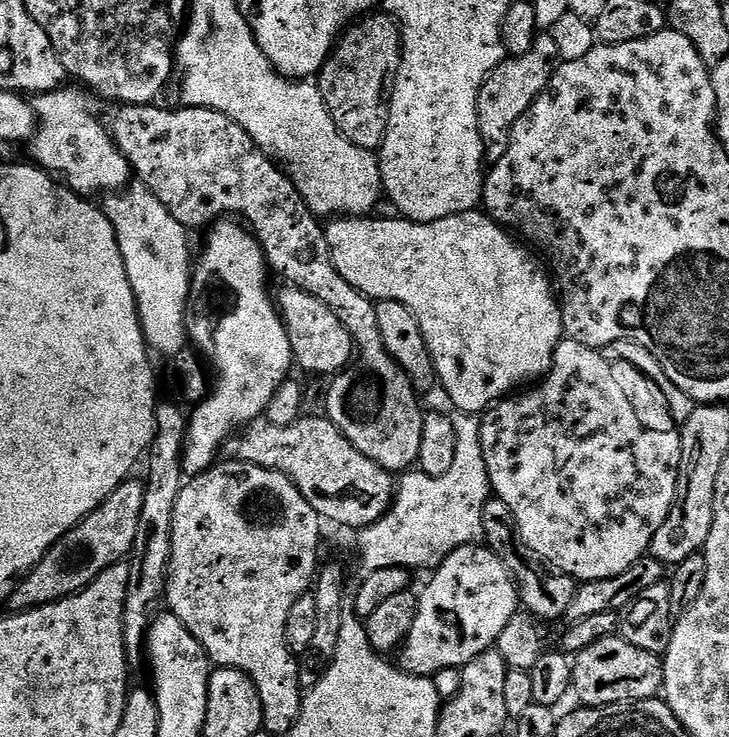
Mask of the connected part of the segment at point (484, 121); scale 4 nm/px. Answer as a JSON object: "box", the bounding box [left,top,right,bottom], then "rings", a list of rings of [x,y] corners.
{"box":[478,34,561,161],"rings":[[[550,34],[537,35],[533,48],[521,56],[506,58],[486,78],[478,94],[478,122],[489,161],[501,160],[510,146],[512,128],[534,106],[534,102],[548,89],[561,63],[558,45]]]}

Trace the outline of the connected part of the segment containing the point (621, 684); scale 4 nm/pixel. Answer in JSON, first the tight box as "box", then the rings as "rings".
{"box":[572,634,664,708],"rings":[[[619,634],[604,637],[587,646],[586,650],[575,653],[572,664],[574,696],[577,696],[579,703],[586,708],[607,708],[610,704],[633,704],[639,700],[654,700],[661,695],[664,686],[663,659],[646,650],[638,650],[638,646],[626,642]]]}

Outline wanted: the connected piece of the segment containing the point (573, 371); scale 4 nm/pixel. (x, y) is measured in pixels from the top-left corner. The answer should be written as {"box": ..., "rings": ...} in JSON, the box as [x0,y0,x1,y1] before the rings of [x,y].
{"box":[480,338,682,582],"rings":[[[565,338],[561,340],[560,347],[556,350],[556,360],[552,363],[548,375],[535,386],[492,405],[487,412],[483,413],[480,424],[482,451],[486,458],[486,466],[489,468],[489,480],[492,483],[495,499],[506,502],[506,506],[510,506],[514,514],[514,527],[520,539],[526,542],[526,546],[534,550],[534,554],[558,566],[558,570],[573,576],[578,582],[614,578],[618,574],[626,574],[630,566],[634,566],[649,555],[652,539],[666,522],[671,508],[675,506],[682,462],[681,425],[677,424],[668,409],[662,390],[649,376],[643,376],[631,364],[610,361],[597,349],[587,348]]]}

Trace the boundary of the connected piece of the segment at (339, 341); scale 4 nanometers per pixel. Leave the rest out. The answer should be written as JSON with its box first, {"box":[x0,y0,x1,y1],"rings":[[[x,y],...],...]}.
{"box":[278,286,354,378],"rings":[[[284,286],[280,296],[278,292],[278,307],[280,316],[288,331],[292,354],[297,365],[300,364],[308,372],[316,376],[331,378],[344,371],[354,359],[354,345],[350,330],[342,326],[338,314],[326,306],[318,298],[314,298],[301,288]]]}

